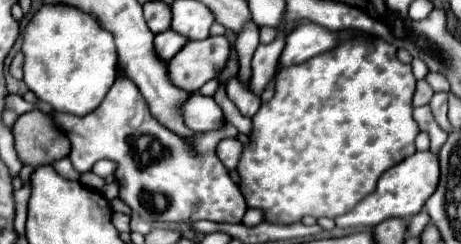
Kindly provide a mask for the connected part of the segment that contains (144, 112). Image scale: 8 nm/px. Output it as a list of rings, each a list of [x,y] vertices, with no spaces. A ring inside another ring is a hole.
[[[116,79],[104,101],[88,115],[76,117],[68,113],[52,113],[56,123],[60,123],[60,129],[68,135],[72,143],[70,161],[79,173],[91,170],[95,159],[110,159],[116,163],[116,181],[120,187],[118,197],[144,221],[216,221],[216,223],[240,223],[246,213],[246,201],[238,189],[238,185],[230,179],[228,169],[216,159],[216,141],[224,137],[237,137],[238,129],[230,123],[224,125],[224,131],[210,131],[208,135],[198,135],[194,145],[186,145],[178,135],[156,123],[156,119],[150,115],[148,105],[140,91],[136,91],[136,85],[128,83],[128,79]]]

